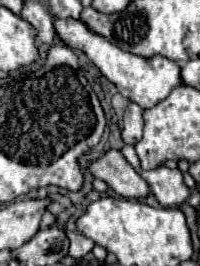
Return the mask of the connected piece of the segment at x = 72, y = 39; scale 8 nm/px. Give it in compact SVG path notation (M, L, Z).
M54 18L54 30L56 36L72 50L82 50L90 62L118 88L118 92L136 102L142 108L152 108L158 102L162 102L174 86L182 84L180 78L180 66L174 60L168 60L164 56L154 56L154 58L142 58L138 54L126 54L100 34L94 34L82 20L76 18Z

